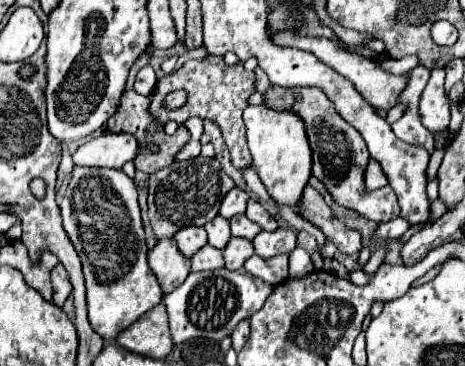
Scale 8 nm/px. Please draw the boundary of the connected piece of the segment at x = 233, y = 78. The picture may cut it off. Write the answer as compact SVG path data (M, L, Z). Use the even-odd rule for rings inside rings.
M209 54L203 60L187 60L179 70L175 70L169 76L163 76L157 82L157 88L151 94L149 114L161 124L165 124L169 120L175 120L175 122L183 124L191 116L211 120L213 124L219 126L219 130L223 134L223 140L225 140L225 144L231 152L233 166L237 170L243 170L243 168L251 166L251 154L249 154L249 148L247 148L247 138L245 138L245 128L243 128L241 114L243 114L243 108L247 106L247 98L255 92L255 82L257 82L255 72L245 70L241 62L235 64L235 66L227 66L223 62L223 56L211 56ZM179 88L185 88L189 92L187 104L183 108L171 110L171 112L161 108L161 102L163 102L165 94L169 94L173 90L179 90Z

